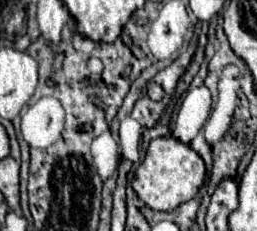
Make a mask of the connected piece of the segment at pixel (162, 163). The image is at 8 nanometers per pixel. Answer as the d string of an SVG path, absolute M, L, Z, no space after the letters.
M160 137L150 143L144 161L138 165L132 189L152 211L172 211L198 193L198 189L204 183L204 177L204 161L196 151L190 149L190 145L178 143L178 139L174 137Z

